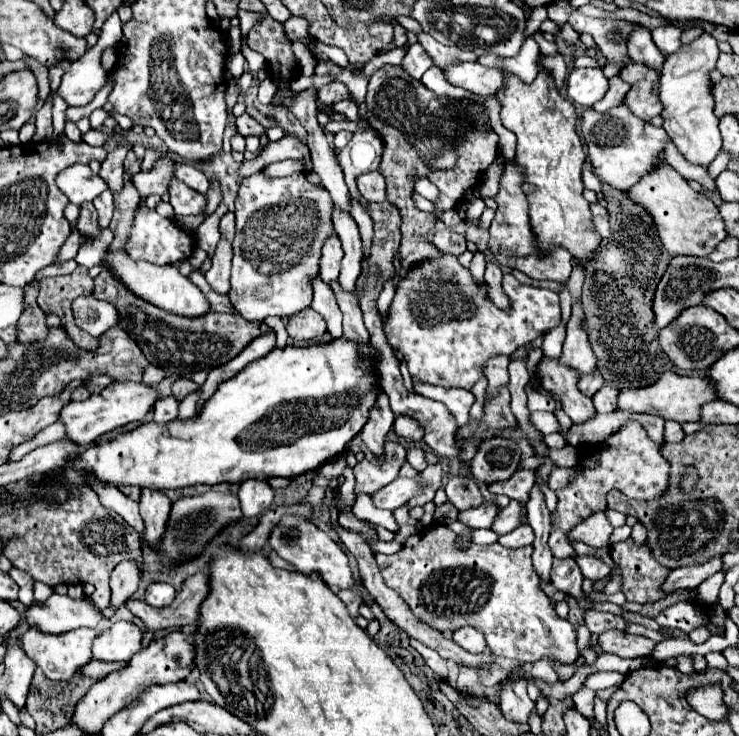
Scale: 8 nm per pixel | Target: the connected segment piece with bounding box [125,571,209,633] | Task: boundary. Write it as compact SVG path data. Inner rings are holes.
M201 571L183 583L183 589L177 593L173 605L169 607L157 609L137 599L127 599L125 607L131 609L131 613L145 623L147 631L155 633L159 629L181 629L193 625L199 617L199 607L207 595L209 595L209 573Z

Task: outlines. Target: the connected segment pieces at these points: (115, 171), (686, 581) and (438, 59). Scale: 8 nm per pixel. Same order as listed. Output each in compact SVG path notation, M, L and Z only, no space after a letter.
M119 137L119 143L117 147L105 157L105 161L101 163L101 171L99 175L105 179L105 183L109 185L111 191L117 191L121 187L121 181L123 181L123 161L125 161L125 155L127 151L131 149L133 145L125 139L125 137Z
M713 555L707 563L701 565L685 565L671 571L667 581L663 583L665 591L677 591L677 589L695 589L699 587L707 577L723 569L723 555Z
M419 33L417 35L417 43L425 49L425 53L433 59L433 63L439 69L445 69L449 65L457 65L457 63L463 63L463 61L477 61L477 55L475 53L463 51L463 49L457 49L457 47L441 45L433 37L429 37L427 33Z

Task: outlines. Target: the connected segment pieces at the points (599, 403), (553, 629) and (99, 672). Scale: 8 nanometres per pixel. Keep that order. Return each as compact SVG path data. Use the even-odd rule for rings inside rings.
M601 387L595 395L593 395L593 405L597 409L597 413L613 413L617 409L617 395L619 391L615 387Z
M431 525L421 535L413 535L405 541L403 549L395 555L375 555L385 583L395 589L403 601L411 607L413 615L433 625L439 631L455 631L459 627L475 627L485 633L487 647L501 657L509 657L521 663L537 663L541 659L553 659L563 665L573 665L581 655L577 649L575 627L555 613L551 599L541 591L539 577L531 563L533 547L507 549L499 543L471 545L469 549L453 549L455 533L447 525Z
M91 661L91 665L85 665L85 669L81 669L81 675L87 677L95 677L95 679L103 679L107 677L111 671L121 669L121 663L105 663L105 661Z

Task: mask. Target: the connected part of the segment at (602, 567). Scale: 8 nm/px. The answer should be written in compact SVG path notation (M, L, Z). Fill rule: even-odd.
M577 555L575 561L577 561L581 573L585 577L589 577L591 581L597 581L597 577L607 577L611 571L611 567L595 555Z

